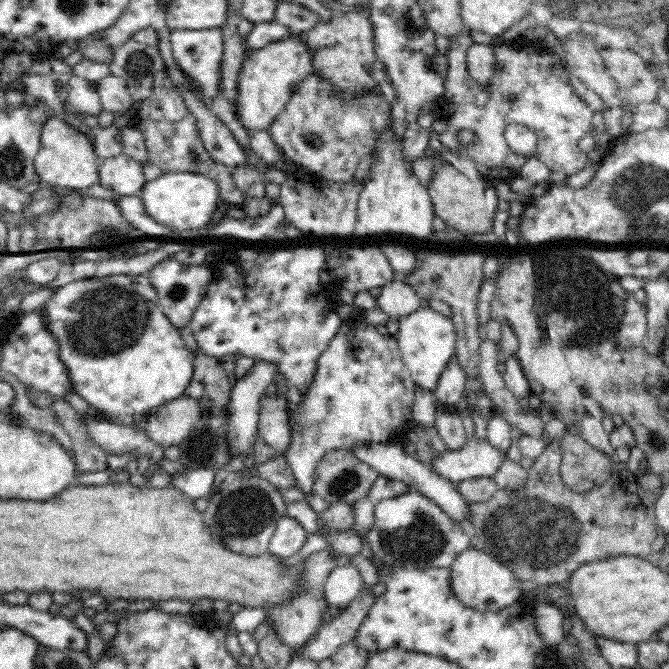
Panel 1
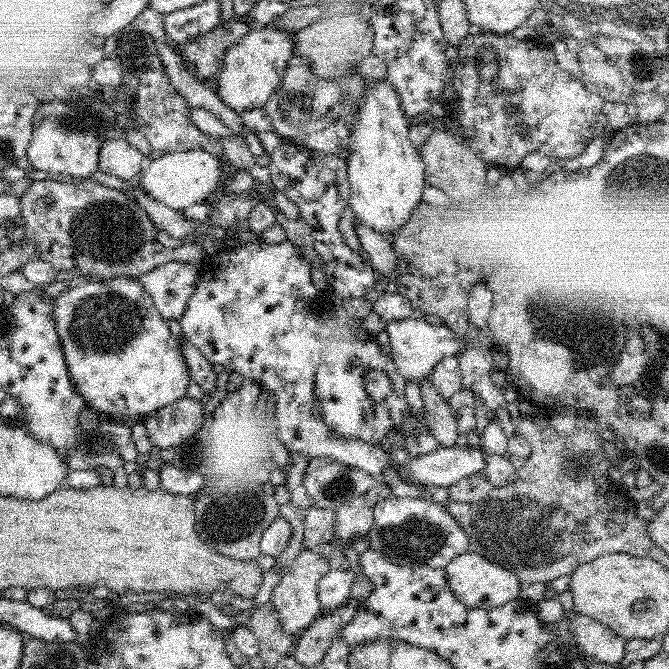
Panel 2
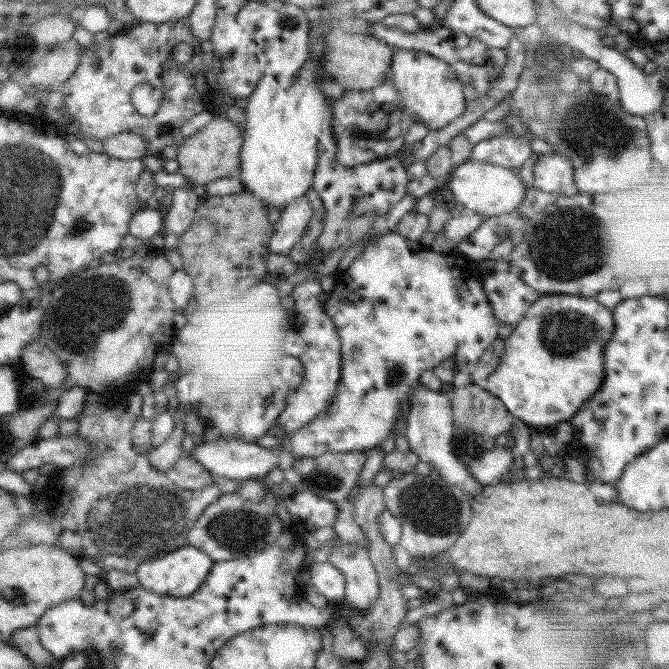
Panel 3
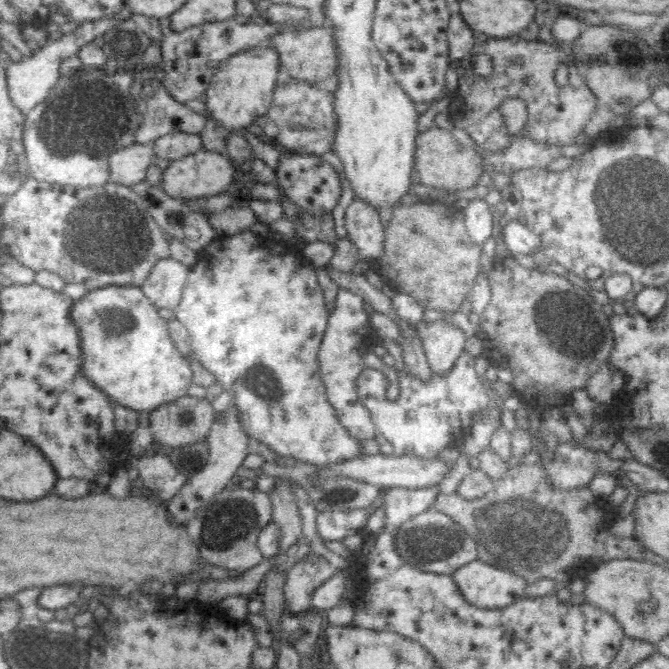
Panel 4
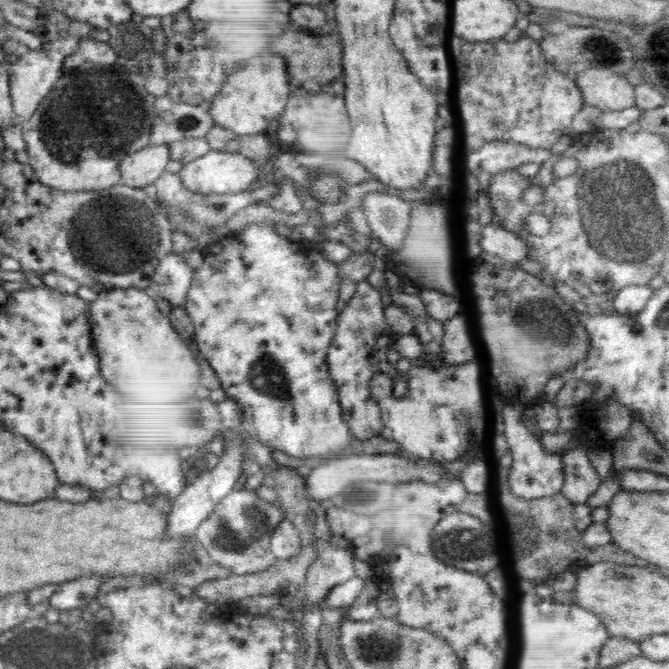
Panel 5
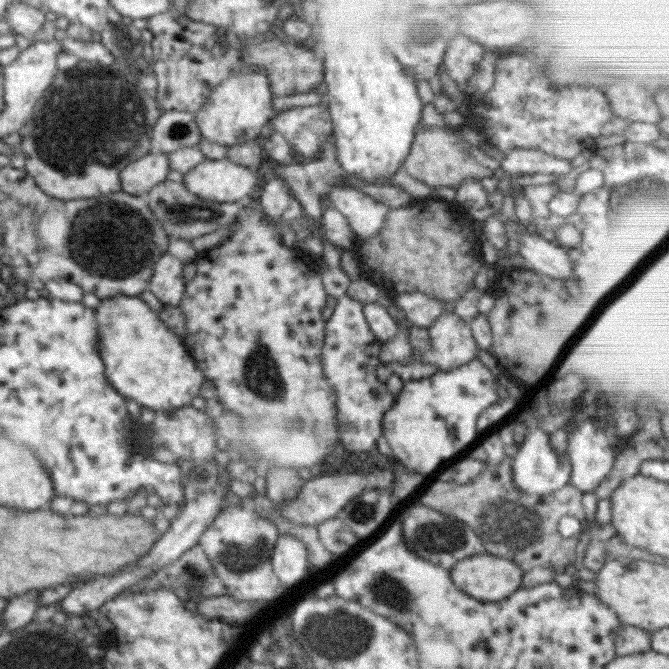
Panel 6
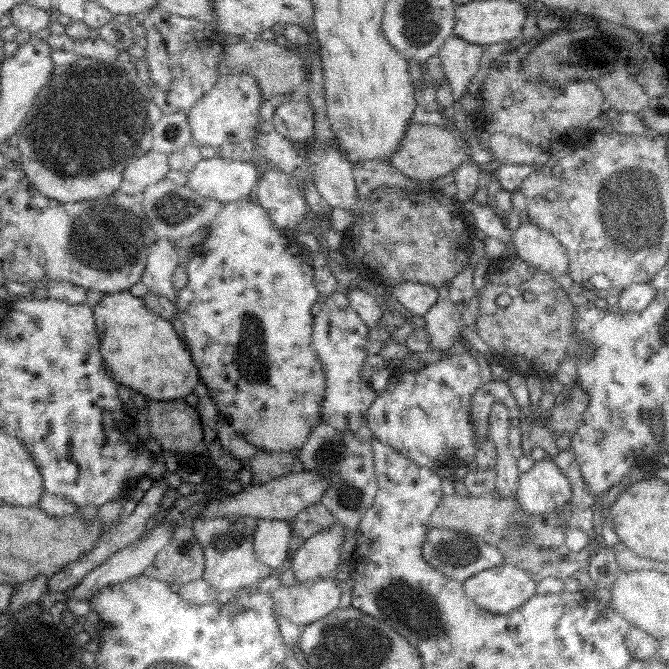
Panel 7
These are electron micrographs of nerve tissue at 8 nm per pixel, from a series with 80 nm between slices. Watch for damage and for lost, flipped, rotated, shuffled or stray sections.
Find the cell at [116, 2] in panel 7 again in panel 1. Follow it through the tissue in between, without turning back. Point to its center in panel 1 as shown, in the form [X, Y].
[196, 7]

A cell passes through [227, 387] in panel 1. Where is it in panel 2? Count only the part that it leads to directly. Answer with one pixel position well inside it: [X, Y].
[201, 371]

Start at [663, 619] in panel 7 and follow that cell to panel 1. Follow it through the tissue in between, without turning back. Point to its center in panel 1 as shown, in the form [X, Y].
[629, 600]

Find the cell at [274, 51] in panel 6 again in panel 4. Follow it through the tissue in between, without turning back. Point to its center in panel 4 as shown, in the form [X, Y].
[311, 55]

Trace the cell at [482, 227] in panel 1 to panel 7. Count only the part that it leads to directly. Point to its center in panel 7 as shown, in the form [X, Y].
[427, 152]

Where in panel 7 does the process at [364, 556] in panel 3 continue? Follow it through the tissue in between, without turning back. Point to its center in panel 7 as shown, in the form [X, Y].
[316, 559]

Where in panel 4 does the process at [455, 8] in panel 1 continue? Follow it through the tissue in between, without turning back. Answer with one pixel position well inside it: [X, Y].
[461, 39]

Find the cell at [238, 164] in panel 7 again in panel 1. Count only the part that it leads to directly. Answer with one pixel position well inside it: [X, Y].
[183, 201]

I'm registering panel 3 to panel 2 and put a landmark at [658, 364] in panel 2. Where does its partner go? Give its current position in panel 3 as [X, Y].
[2, 353]

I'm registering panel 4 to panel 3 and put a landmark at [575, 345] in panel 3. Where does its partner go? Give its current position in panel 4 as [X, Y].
[101, 334]

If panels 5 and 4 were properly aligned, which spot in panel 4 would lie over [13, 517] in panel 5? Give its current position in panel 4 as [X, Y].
[9, 517]

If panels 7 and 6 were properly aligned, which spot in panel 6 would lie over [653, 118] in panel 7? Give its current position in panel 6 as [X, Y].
[666, 131]

